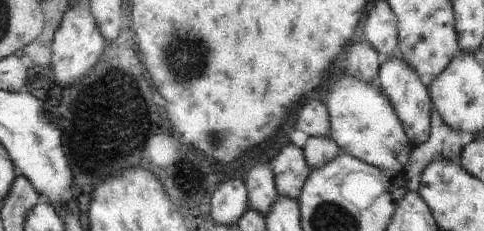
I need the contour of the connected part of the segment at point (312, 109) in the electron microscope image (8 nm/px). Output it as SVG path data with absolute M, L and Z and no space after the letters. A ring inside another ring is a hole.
M309 102L297 110L295 128L309 137L330 136L330 116L328 108L321 102Z

